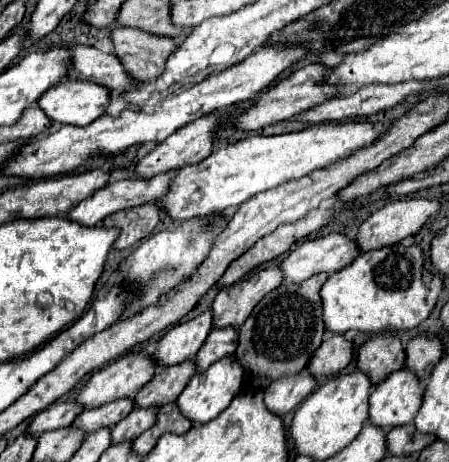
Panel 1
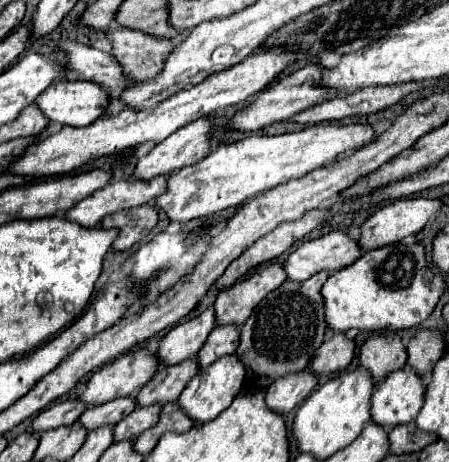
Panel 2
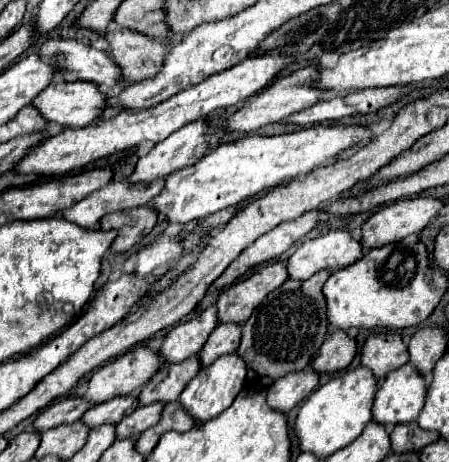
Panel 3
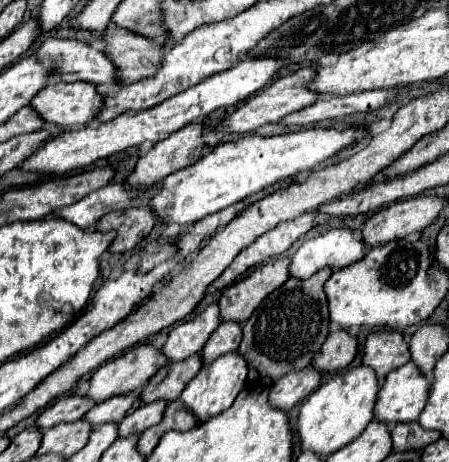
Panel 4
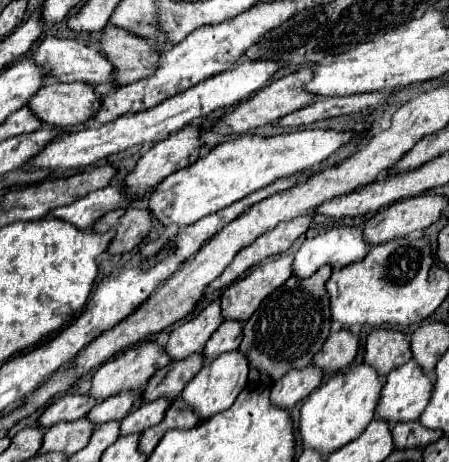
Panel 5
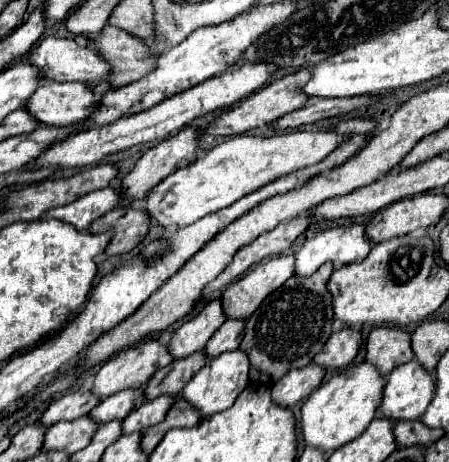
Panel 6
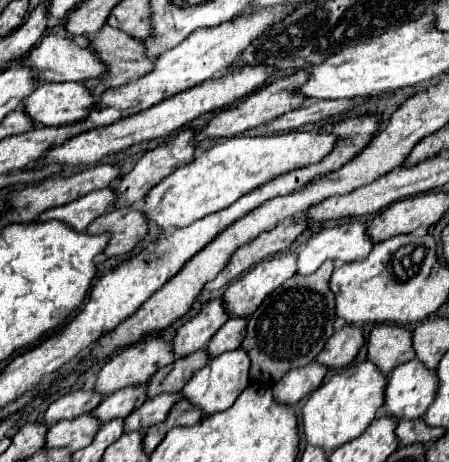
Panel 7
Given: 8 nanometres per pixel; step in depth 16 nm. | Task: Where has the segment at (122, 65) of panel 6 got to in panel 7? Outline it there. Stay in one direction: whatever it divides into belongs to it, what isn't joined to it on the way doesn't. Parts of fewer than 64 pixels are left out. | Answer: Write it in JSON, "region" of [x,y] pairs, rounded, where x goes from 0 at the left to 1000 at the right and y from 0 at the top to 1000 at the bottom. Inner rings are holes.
{"region":[[[241,52],[205,82],[205,95],[214,100],[218,121],[241,139],[241,165],[227,177],[245,190],[325,165],[330,156],[339,156],[339,143],[347,134],[325,117],[316,87],[294,82],[267,61],[249,61]],[[276,160],[290,165],[276,169]]]}

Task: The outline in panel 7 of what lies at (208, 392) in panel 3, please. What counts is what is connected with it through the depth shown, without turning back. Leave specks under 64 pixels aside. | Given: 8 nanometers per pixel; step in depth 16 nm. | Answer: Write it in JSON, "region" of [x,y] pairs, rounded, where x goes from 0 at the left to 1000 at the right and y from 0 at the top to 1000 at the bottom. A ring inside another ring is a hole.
{"region":[[[530,753],[517,762],[499,762],[472,775],[450,801],[441,801],[410,835],[405,853],[423,874],[441,879],[454,900],[472,900],[481,892],[508,887],[526,870],[535,848],[552,835],[552,801],[557,801],[557,779],[552,779],[552,766],[543,766],[543,758]]]}

